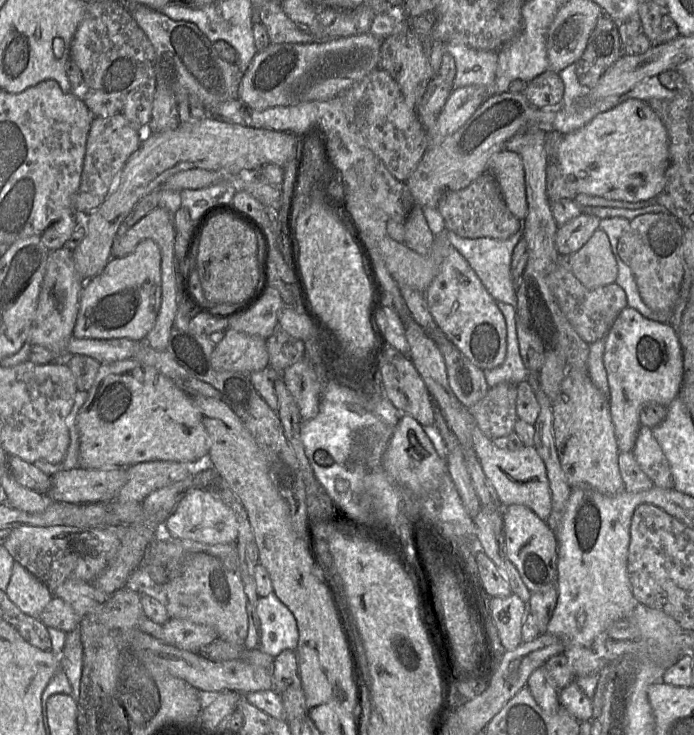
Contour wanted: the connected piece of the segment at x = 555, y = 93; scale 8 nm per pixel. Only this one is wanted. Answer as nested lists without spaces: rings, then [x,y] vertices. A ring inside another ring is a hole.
[[[548,69],[527,82],[523,94],[532,106],[543,108],[561,103],[564,89],[559,73]]]

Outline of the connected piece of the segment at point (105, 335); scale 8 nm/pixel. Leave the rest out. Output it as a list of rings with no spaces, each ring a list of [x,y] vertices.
[[[151,239],[142,240],[134,251],[124,257],[111,257],[102,272],[85,283],[79,303],[79,311],[74,325],[72,336],[79,339],[112,339],[127,338],[136,341],[146,341],[147,334],[153,329],[161,305],[161,251],[159,246]]]

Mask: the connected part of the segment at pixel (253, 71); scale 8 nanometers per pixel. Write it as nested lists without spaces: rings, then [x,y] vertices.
[[[370,32],[314,43],[270,43],[254,56],[244,73],[238,99],[249,109],[264,110],[276,106],[291,106],[302,102],[327,100],[343,93],[379,68],[382,39]]]

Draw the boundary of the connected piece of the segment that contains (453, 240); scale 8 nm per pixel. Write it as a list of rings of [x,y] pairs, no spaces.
[[[522,226],[520,230],[504,240],[490,237],[464,238],[446,227],[444,227],[444,230],[451,245],[467,260],[489,294],[497,302],[515,306],[517,302],[516,287],[511,278],[510,265],[514,248],[522,238]]]

